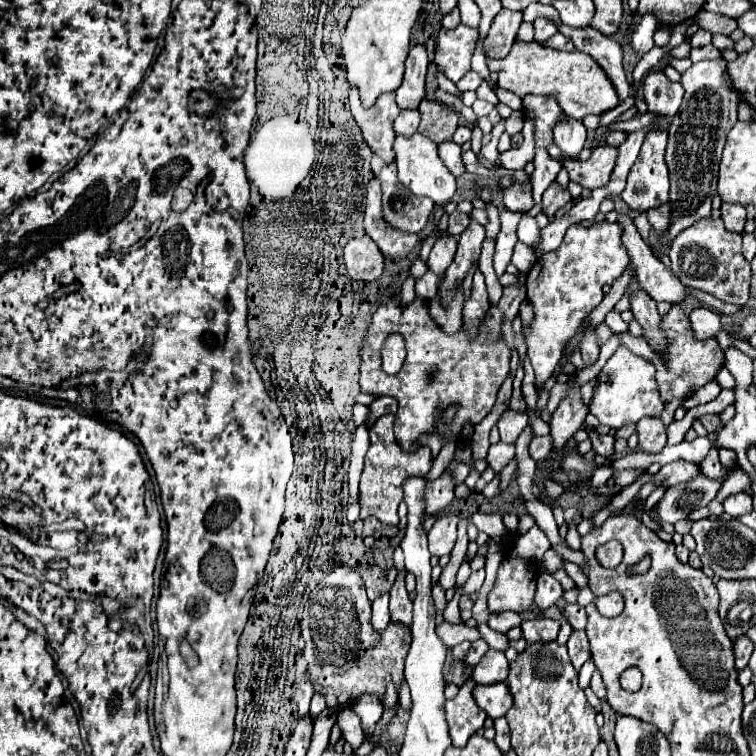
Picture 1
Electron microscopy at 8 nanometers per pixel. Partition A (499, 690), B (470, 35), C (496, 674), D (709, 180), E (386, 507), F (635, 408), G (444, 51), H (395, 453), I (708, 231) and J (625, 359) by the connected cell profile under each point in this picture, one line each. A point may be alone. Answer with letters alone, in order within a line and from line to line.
A
B G
C
D
E H
F J
I

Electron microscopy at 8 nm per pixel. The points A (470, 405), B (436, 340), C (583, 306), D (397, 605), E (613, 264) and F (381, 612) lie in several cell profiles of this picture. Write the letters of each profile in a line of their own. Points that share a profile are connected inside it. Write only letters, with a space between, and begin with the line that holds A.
A B
C E
D
F

